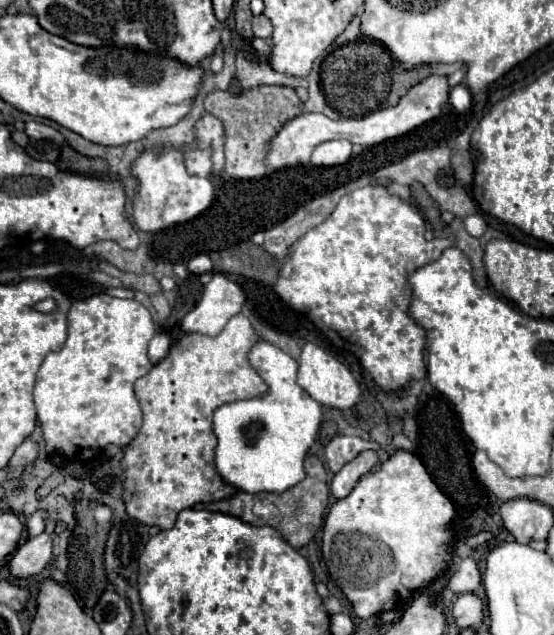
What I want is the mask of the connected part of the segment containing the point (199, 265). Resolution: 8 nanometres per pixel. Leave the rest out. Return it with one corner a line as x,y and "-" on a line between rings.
198,254
194,259
188,261
188,271
194,275
202,275
202,273
210,273
212,271
212,259
207,254

